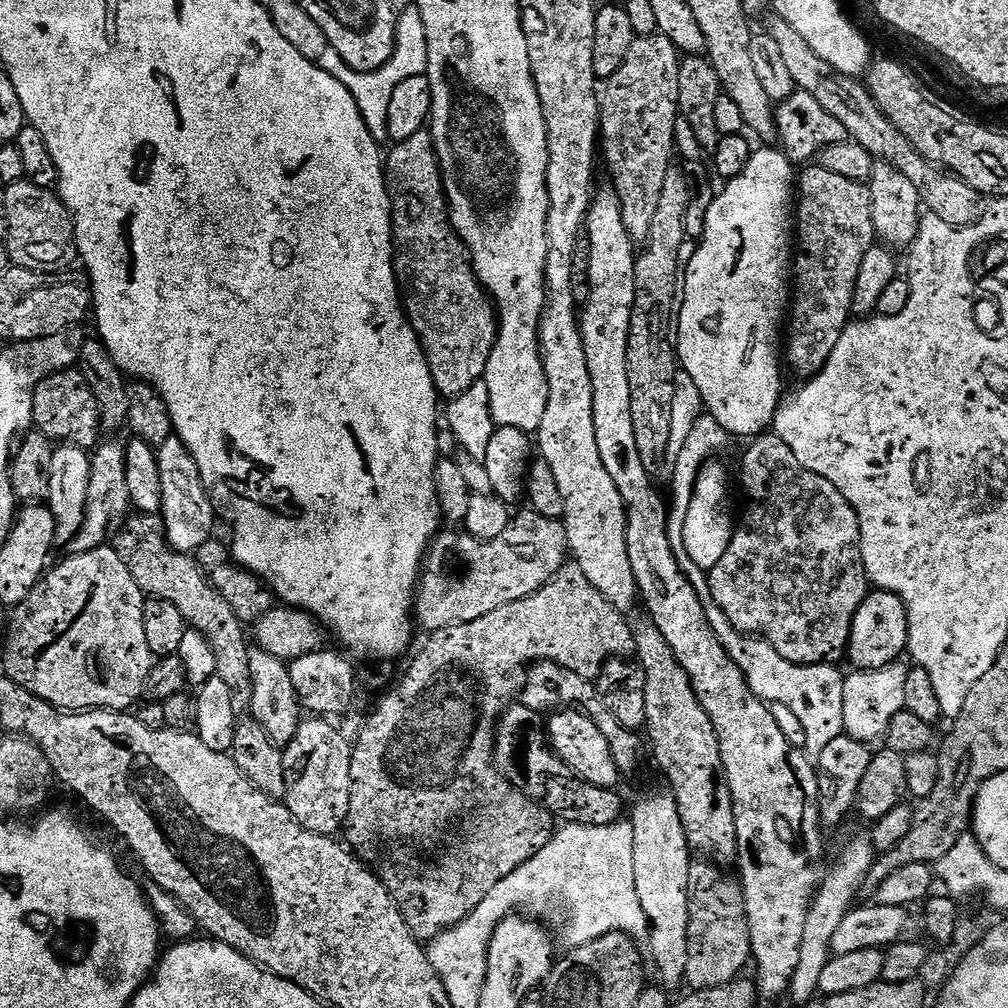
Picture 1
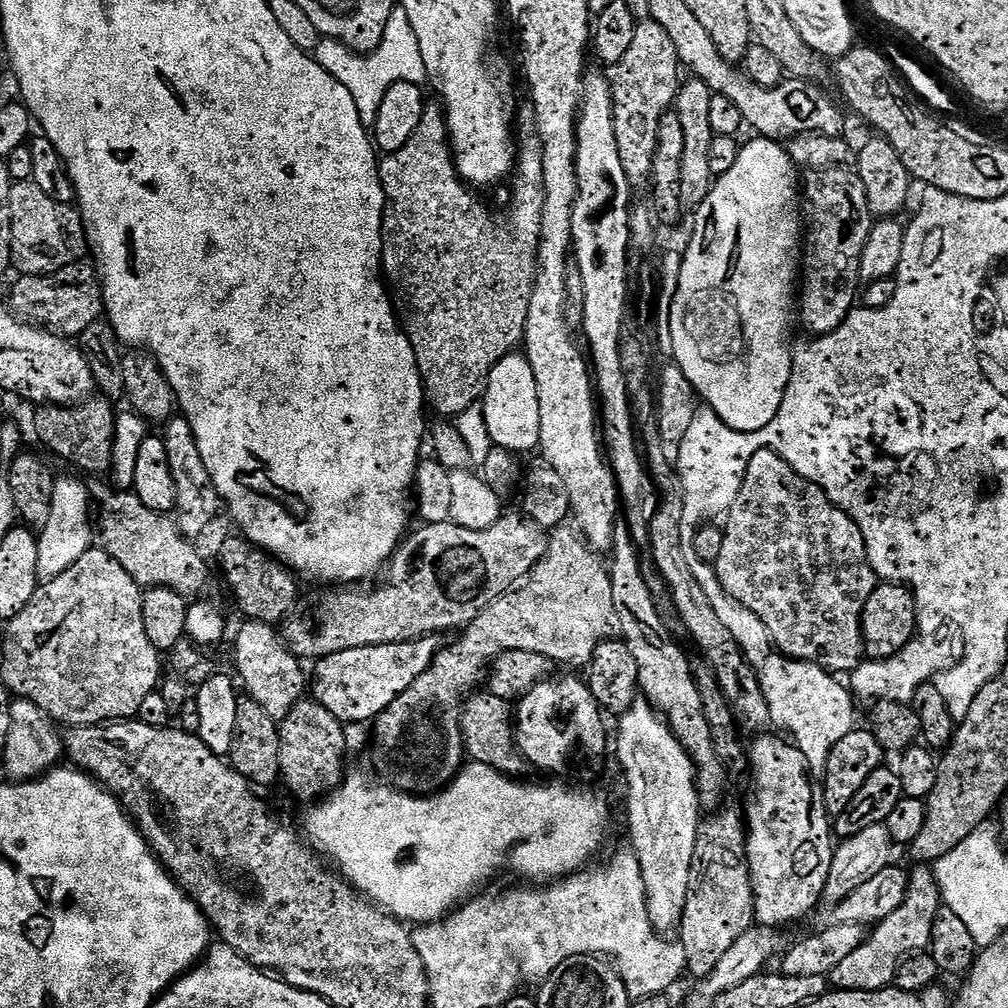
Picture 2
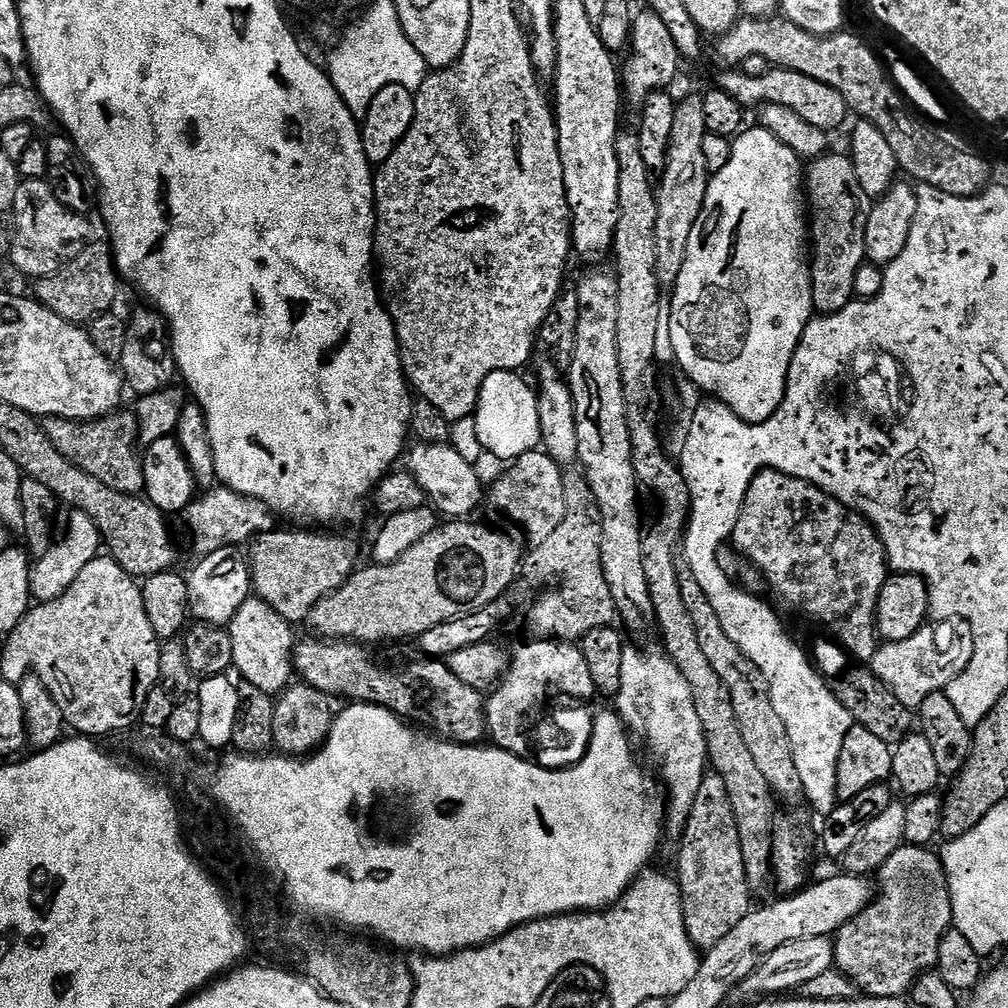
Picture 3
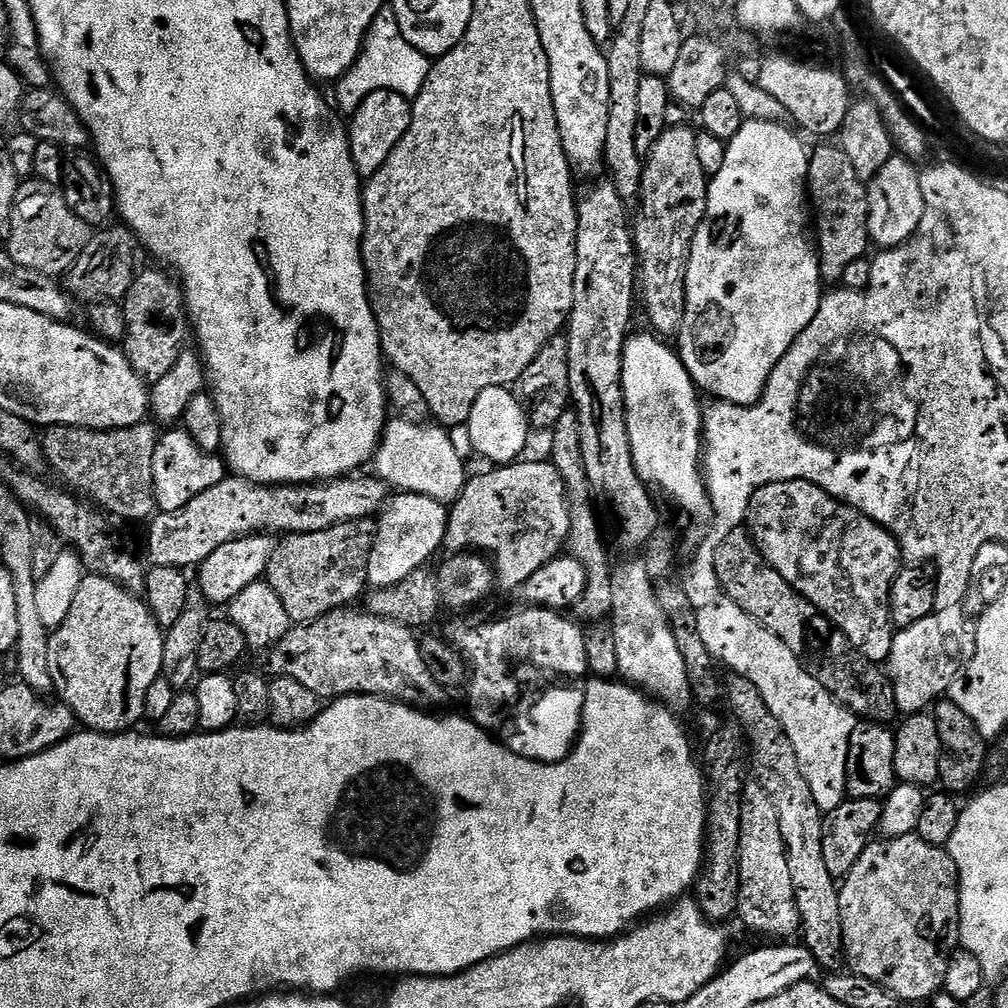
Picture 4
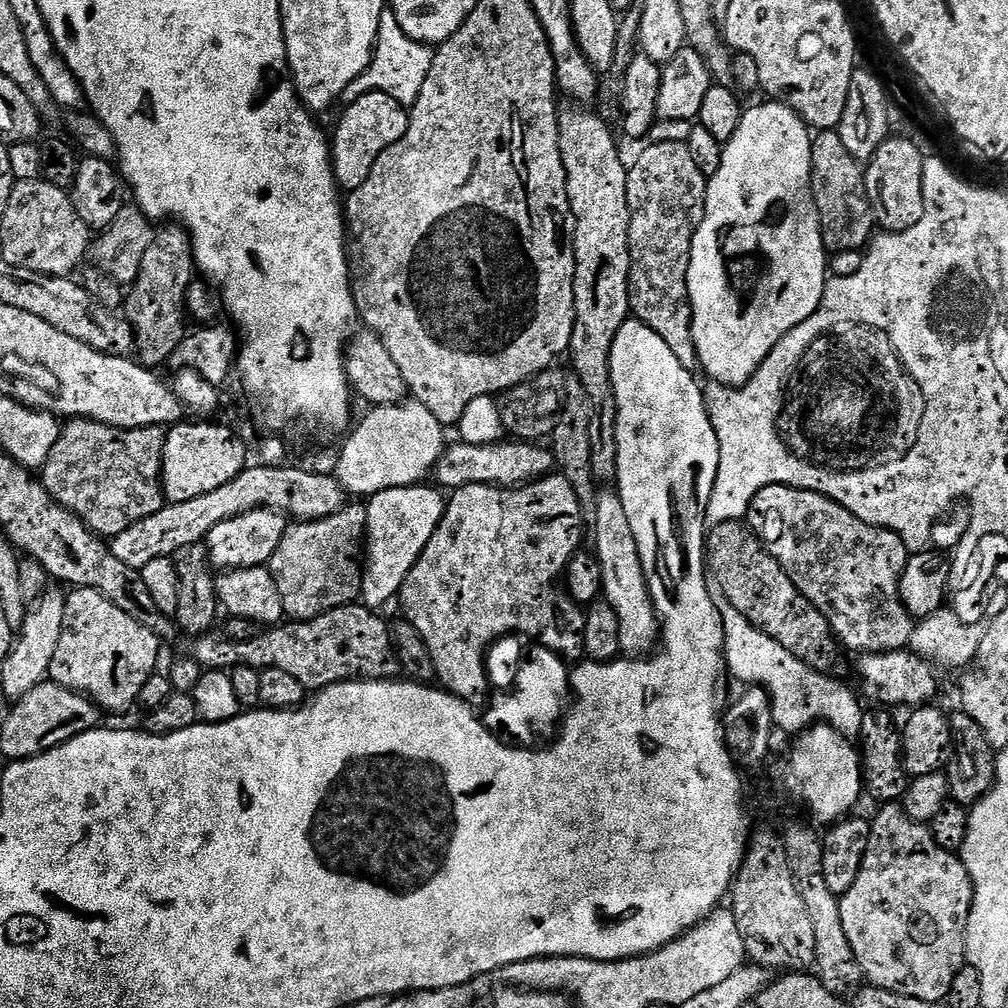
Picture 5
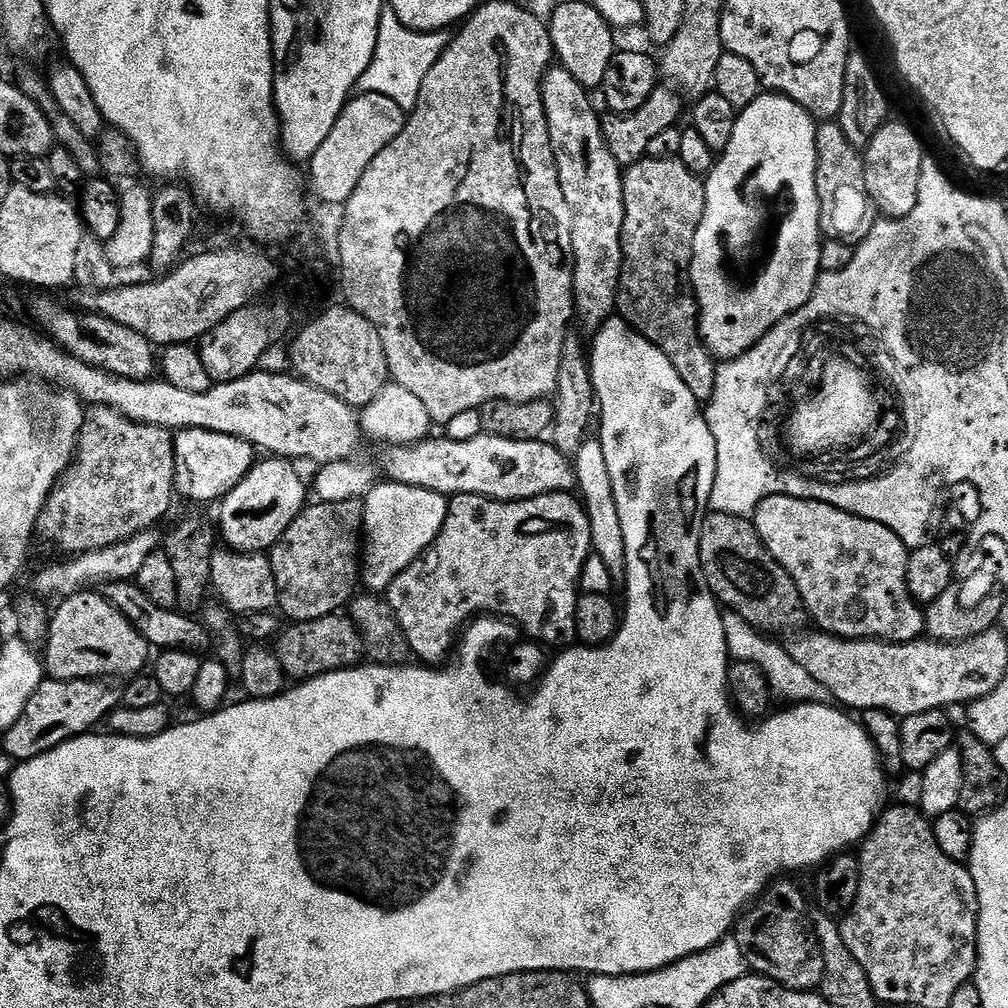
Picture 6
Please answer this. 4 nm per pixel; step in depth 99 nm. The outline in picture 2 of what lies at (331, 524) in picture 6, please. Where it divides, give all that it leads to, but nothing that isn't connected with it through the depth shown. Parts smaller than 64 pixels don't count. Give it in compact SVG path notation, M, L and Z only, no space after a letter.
M235 539L226 541L220 548L220 572L232 591L232 600L236 603L237 610L244 615L245 621L279 625L281 620L288 617L297 602L297 577L279 560L269 556L249 540Z

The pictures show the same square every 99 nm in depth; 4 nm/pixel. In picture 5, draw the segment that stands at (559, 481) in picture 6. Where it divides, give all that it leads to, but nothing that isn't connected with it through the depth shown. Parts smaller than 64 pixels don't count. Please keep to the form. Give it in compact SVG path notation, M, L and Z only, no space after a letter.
M501 442L498 444L458 443L445 447L434 469L434 480L441 489L455 490L471 484L494 484L514 488L547 476L553 471L551 451L536 442Z

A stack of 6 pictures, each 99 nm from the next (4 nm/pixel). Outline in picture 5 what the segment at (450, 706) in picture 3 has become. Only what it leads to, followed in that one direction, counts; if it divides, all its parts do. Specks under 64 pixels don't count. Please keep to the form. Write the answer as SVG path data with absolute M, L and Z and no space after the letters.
M357 602L347 604L324 612L313 620L298 620L295 622L281 622L267 630L257 631L248 640L233 640L223 635L203 634L191 641L187 655L200 663L204 670L231 670L236 667L252 667L257 670L277 668L302 682L305 690L319 690L341 684L347 680L391 680L401 675L400 658L396 654L394 632L382 617L373 609Z

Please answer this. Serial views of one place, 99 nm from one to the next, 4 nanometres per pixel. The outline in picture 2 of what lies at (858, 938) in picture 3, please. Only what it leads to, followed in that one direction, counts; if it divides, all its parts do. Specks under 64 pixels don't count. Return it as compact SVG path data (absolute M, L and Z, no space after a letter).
M916 866L908 877L908 897L886 919L865 935L864 940L847 958L842 958L830 973L833 989L842 992L877 992L889 987L896 979L898 966L907 956L923 952L931 945L932 931L942 911L940 887L931 867Z

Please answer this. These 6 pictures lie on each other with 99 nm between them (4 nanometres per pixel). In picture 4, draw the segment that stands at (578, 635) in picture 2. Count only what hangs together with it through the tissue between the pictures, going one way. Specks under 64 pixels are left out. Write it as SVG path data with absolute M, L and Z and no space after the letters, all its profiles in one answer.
M575 411L564 412L562 418L558 418L558 422L551 428L550 436L552 436L550 462L558 470L558 474L562 474L564 489L568 491L570 530L566 548L574 558L581 560L586 566L586 578L588 579L586 594L582 594L582 598L576 603L574 612L581 621L600 622L612 610L613 569L608 568L608 552L604 549L604 536L600 533L600 520L596 517L595 506L592 505L594 493L588 477L586 462L582 462L582 434Z

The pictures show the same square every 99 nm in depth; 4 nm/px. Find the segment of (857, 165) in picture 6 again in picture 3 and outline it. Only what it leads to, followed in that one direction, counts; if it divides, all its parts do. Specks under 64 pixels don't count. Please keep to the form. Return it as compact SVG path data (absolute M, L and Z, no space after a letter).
M825 154L806 168L806 208L810 213L810 267L812 306L817 313L840 312L854 297L854 274L865 263L864 227L866 197L858 186L854 166L847 155Z

